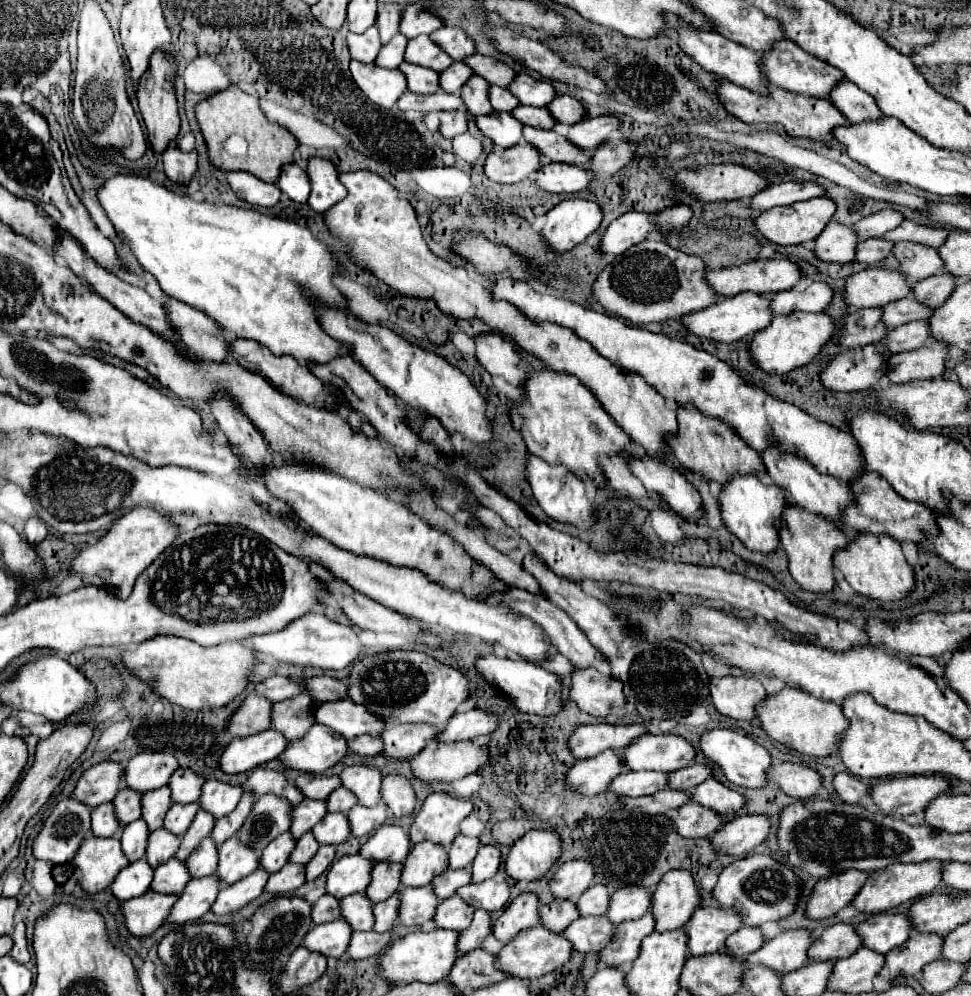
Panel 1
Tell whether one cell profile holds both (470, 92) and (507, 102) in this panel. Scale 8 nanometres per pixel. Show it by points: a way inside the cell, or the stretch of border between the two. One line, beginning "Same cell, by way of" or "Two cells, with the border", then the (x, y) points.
Two cells, with the border (490, 86), (488, 96), (490, 106), (493, 108), (494, 112)

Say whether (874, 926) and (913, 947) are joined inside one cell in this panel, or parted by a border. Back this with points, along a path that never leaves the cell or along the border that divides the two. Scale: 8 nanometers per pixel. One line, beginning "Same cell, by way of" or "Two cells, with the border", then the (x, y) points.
Two cells, with the border (885, 956), (889, 951), (892, 951), (895, 947), (899, 947), (899, 945), (905, 943), (905, 941), (909, 939), (909, 937), (913, 933)

